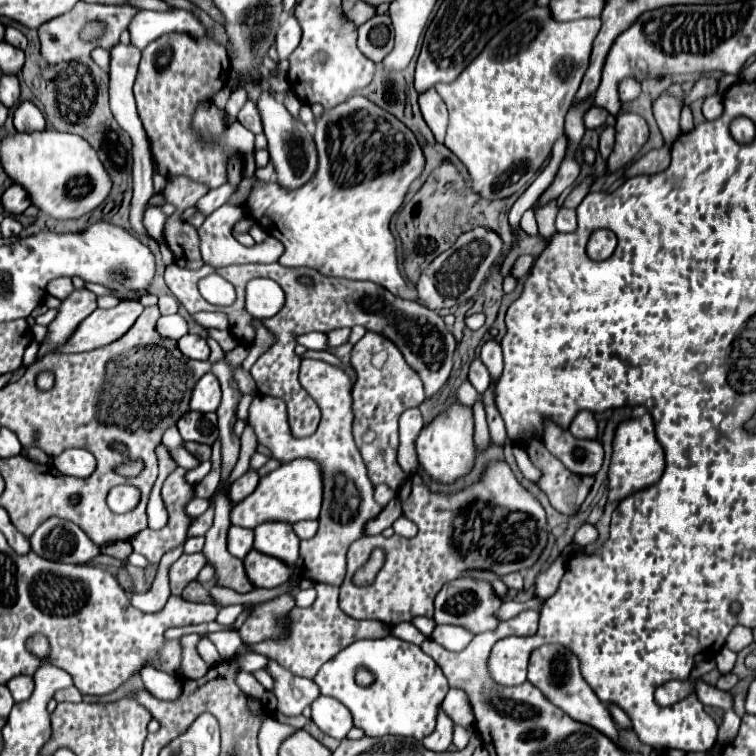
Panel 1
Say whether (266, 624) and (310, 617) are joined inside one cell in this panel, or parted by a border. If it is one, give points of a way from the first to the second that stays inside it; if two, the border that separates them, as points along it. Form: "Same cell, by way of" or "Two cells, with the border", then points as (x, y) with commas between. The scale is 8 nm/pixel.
Two cells, with the border (248, 645), (258, 644), (268, 639), (279, 638), (279, 636), (281, 635), (280, 623), (284, 622), (285, 616), (295, 606)

